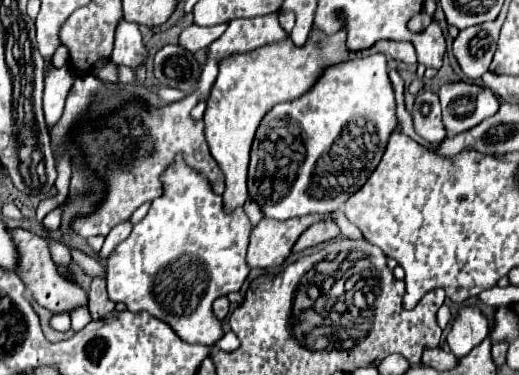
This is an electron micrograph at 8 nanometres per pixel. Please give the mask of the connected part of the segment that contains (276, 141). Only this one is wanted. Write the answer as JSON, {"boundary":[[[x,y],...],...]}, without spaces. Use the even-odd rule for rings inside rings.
{"boundary":[[[372,54],[328,68],[314,88],[298,100],[276,104],[262,120],[248,168],[248,194],[260,206],[264,218],[288,220],[308,214],[330,214],[360,190],[378,166],[390,132],[396,128],[394,92],[388,80],[386,56]]]}

